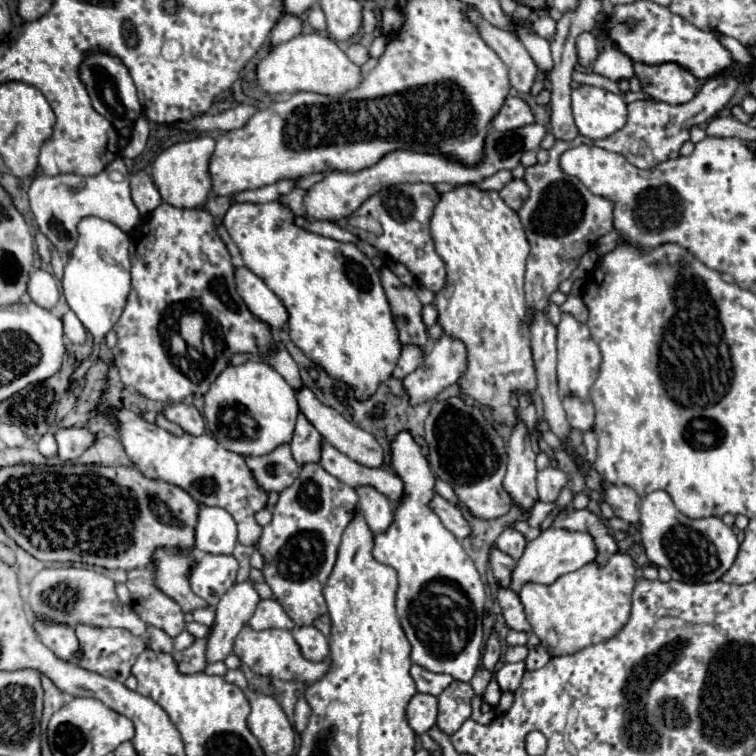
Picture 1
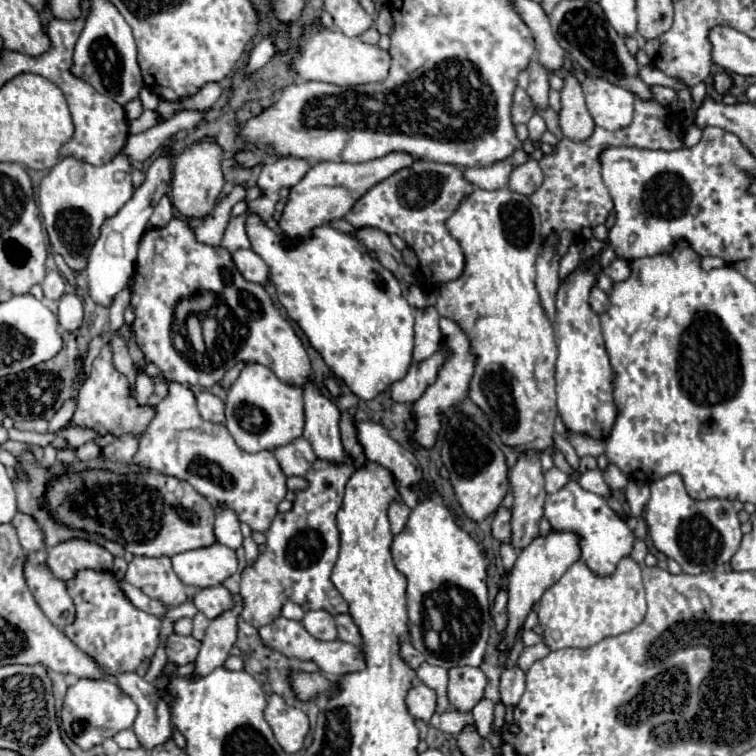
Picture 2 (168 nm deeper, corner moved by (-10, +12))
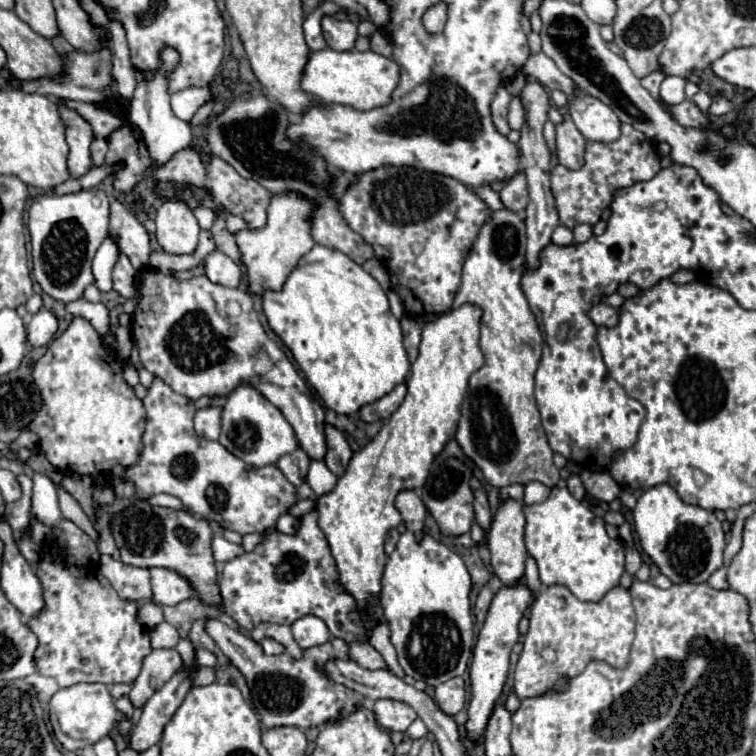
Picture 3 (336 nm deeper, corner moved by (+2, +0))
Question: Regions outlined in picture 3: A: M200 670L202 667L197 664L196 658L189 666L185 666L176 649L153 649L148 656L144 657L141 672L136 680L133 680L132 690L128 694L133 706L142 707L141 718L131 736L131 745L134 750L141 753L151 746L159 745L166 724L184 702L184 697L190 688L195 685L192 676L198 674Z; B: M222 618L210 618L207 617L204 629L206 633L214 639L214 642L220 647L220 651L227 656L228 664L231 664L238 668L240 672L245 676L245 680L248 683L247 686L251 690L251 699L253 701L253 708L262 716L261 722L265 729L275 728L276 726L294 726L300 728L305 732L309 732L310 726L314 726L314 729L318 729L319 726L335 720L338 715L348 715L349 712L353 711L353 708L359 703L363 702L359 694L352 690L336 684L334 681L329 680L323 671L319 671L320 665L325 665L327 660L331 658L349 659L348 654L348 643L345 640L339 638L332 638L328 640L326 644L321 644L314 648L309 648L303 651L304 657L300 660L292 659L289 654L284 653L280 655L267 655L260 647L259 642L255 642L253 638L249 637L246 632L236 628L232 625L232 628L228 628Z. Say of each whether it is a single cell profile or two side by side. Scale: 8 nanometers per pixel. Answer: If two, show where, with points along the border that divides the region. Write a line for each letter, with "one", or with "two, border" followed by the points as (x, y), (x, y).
A: two, border (183, 663), (163, 686), (142, 707)
B: one

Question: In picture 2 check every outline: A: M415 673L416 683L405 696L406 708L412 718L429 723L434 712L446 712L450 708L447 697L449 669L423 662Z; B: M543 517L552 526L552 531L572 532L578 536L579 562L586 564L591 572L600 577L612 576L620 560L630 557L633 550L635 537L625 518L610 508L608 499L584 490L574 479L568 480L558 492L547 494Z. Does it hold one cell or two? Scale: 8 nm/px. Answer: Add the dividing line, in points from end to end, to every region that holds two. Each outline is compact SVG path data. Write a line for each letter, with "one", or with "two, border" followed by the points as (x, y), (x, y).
A: two, border (416, 682), (421, 681), (435, 693), (437, 710)
B: one

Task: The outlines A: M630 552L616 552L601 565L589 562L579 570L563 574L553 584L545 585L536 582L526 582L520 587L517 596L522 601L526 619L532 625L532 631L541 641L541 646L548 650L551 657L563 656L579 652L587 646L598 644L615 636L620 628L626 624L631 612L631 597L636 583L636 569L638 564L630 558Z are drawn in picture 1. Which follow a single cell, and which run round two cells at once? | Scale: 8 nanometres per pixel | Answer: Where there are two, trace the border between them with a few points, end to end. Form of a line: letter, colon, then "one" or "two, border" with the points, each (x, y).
A: one

